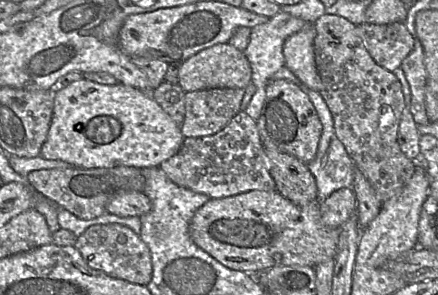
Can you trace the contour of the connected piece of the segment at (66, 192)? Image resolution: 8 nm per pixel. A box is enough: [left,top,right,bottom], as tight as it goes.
[26,166,145,220]

